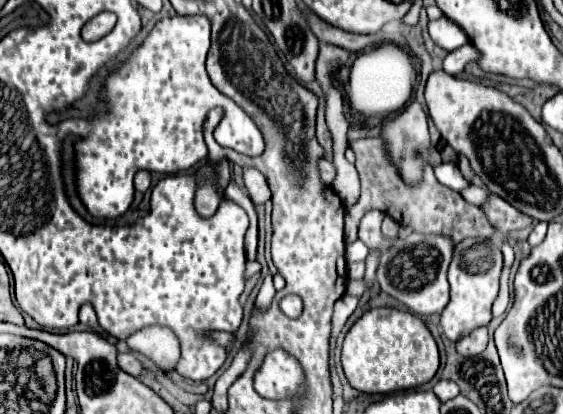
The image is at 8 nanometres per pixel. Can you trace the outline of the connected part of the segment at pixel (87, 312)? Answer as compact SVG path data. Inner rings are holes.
M88 305L88 307L82 307L80 309L80 323L84 323L84 325L88 325L92 331L96 331L96 333L100 333L100 337L104 337L104 339L108 339L112 345L114 343L118 343L112 335L108 335L108 333L104 333L104 329L98 325L98 319L96 319L96 313L94 313L94 309Z

